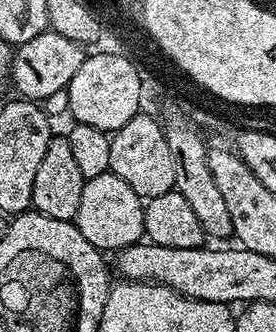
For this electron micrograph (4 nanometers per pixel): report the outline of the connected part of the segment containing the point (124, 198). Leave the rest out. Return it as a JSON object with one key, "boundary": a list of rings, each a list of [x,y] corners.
{"boundary":[[[107,172],[85,181],[82,200],[78,203],[78,212],[74,221],[78,232],[82,232],[82,236],[86,236],[86,240],[90,240],[90,244],[94,244],[97,250],[109,252],[108,250],[114,249],[115,251],[117,248],[132,246],[144,238],[144,204],[145,199],[140,198],[138,192],[134,192],[130,184],[126,184],[126,180],[122,180],[117,174]]]}

